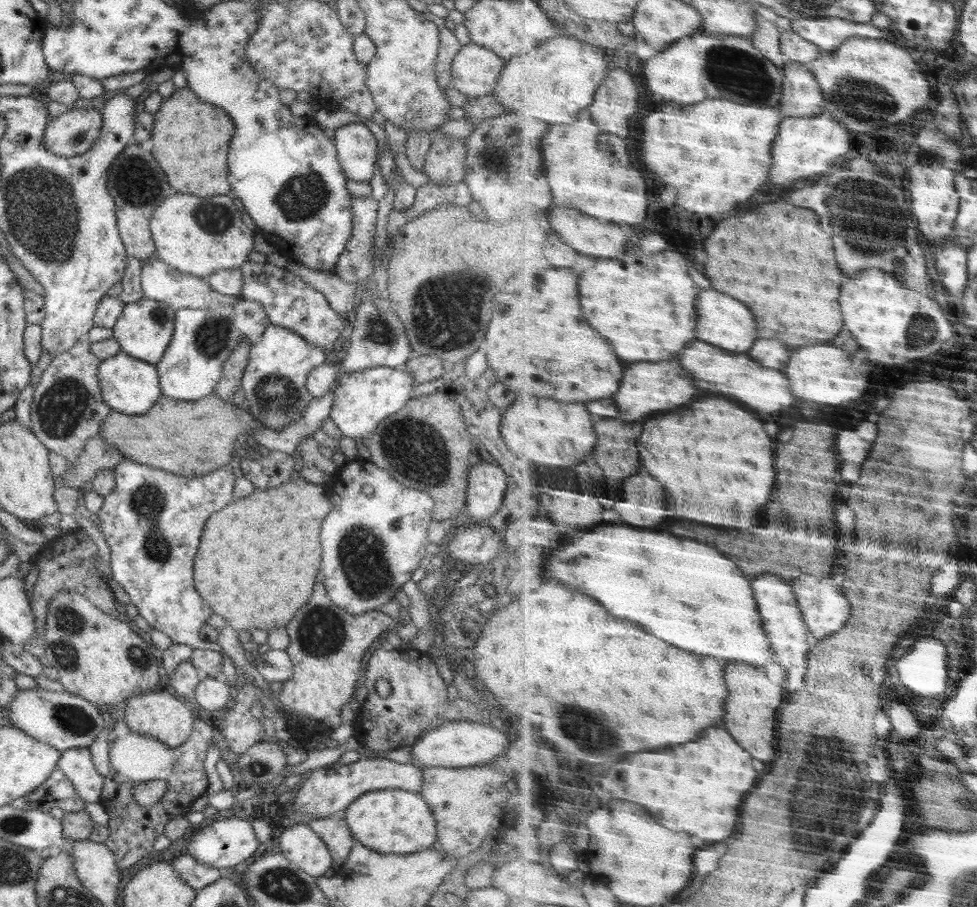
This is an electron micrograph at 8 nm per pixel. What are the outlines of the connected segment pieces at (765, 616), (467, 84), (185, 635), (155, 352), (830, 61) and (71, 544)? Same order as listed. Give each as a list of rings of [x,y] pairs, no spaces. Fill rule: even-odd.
[[[778,574],[760,576],[760,578],[751,581],[751,584],[752,588],[756,590],[756,600],[758,600],[760,616],[764,620],[764,632],[768,632],[770,642],[774,644],[774,652],[778,656],[779,664],[784,670],[787,670],[788,677],[785,678],[786,682],[784,682],[783,678],[782,684],[786,683],[786,688],[790,688],[790,692],[801,690],[803,686],[796,685],[804,683],[803,678],[806,668],[802,664],[808,662],[808,654],[810,654],[810,628],[804,622],[804,616],[802,616],[798,598],[794,594],[794,588],[792,588],[792,584],[786,578],[780,578]],[[789,672],[802,675],[788,675]]]
[[[472,42],[462,45],[452,61],[450,85],[467,98],[491,94],[505,62],[489,48]]]
[[[124,458],[113,470],[115,487],[104,496],[104,505],[96,513],[100,522],[99,532],[111,550],[109,565],[112,569],[112,580],[120,584],[148,625],[164,632],[173,644],[220,652],[219,642],[210,642],[200,637],[200,629],[214,613],[196,591],[193,564],[207,520],[214,512],[222,510],[235,500],[233,488],[236,476],[232,467],[229,464],[222,465],[202,476],[176,476],[171,472]]]
[[[145,296],[136,302],[124,305],[122,314],[113,326],[113,337],[120,345],[121,351],[155,365],[164,354],[172,338],[175,323],[175,310],[166,303],[150,300]]]
[[[847,40],[837,51],[822,50],[820,60],[806,65],[823,88],[824,110],[856,134],[900,124],[930,100],[928,76],[908,50],[888,40]]]
[[[81,529],[72,532],[63,533],[55,539],[47,539],[41,545],[41,551],[37,557],[31,561],[31,568],[38,572],[38,580],[32,588],[32,600],[29,604],[34,619],[36,620],[37,638],[30,640],[26,646],[23,646],[26,652],[44,659],[44,625],[46,625],[46,615],[48,615],[48,606],[50,601],[58,598],[61,592],[73,591],[94,604],[100,611],[112,617],[118,617],[119,612],[116,609],[116,600],[113,591],[107,584],[107,580],[100,576],[97,569],[98,547],[96,543]]]

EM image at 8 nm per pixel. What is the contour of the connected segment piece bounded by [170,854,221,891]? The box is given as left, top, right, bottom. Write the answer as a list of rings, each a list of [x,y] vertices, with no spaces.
[[[188,854],[180,855],[170,862],[172,862],[172,867],[182,877],[182,880],[196,891],[221,878],[219,868],[200,864],[193,856]]]

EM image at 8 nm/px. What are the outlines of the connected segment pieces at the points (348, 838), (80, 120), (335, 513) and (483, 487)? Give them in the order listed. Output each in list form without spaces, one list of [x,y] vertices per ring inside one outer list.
[[[311,818],[307,825],[326,843],[333,865],[345,864],[356,841],[345,819]]]
[[[74,108],[50,118],[44,132],[44,145],[58,156],[82,154],[96,143],[103,124],[100,111]]]
[[[356,458],[353,460],[341,460],[339,469],[331,475],[330,481],[326,483],[324,487],[327,497],[332,503],[332,510],[323,520],[322,534],[320,534],[320,542],[322,542],[322,568],[320,568],[320,572],[322,572],[322,576],[324,576],[324,581],[321,584],[325,587],[330,601],[353,616],[362,615],[372,610],[379,611],[384,604],[390,603],[390,600],[396,597],[396,591],[402,589],[404,583],[412,579],[412,573],[420,566],[420,560],[428,556],[425,548],[428,544],[427,530],[430,521],[433,519],[433,510],[435,507],[434,499],[427,492],[400,486],[398,481],[392,480],[382,468],[374,466],[372,462],[360,460],[360,458],[358,458],[358,460],[356,460]]]
[[[482,462],[469,469],[465,514],[485,524],[503,505],[508,476],[500,465]]]

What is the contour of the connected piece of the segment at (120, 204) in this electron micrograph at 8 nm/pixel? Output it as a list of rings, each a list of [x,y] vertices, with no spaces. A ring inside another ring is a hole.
[[[139,144],[126,146],[117,156],[108,172],[108,192],[114,199],[117,227],[127,256],[143,262],[154,257],[156,246],[150,231],[150,219],[158,204],[164,198],[176,194],[176,190],[166,182],[166,174],[156,164],[154,156],[142,150]]]

